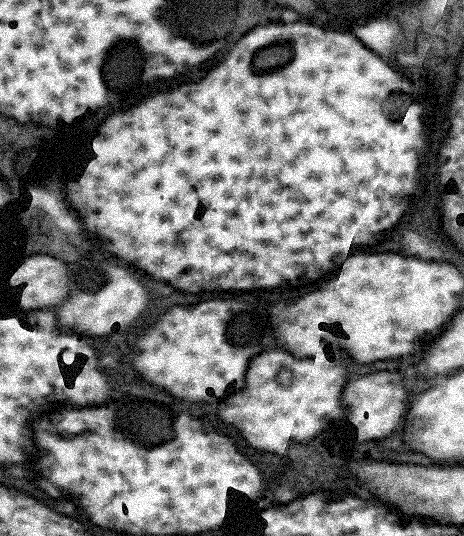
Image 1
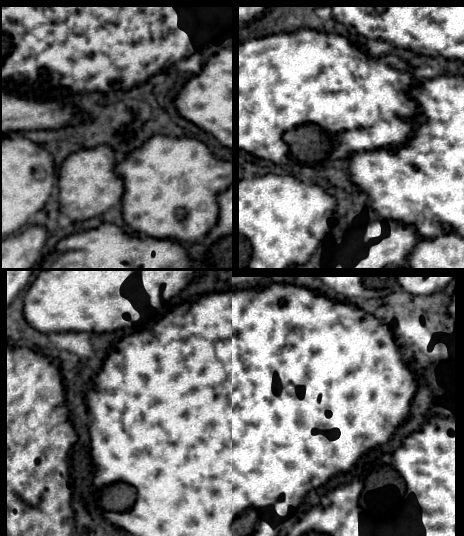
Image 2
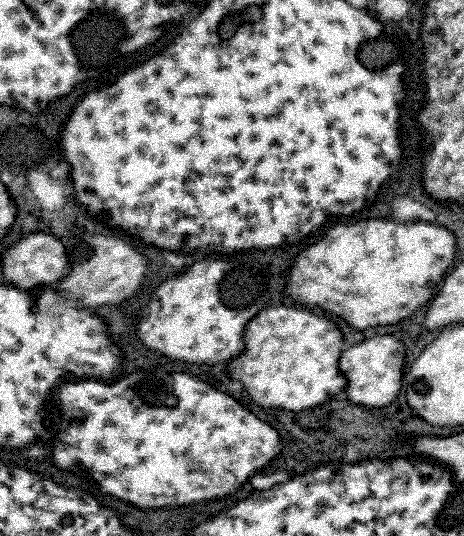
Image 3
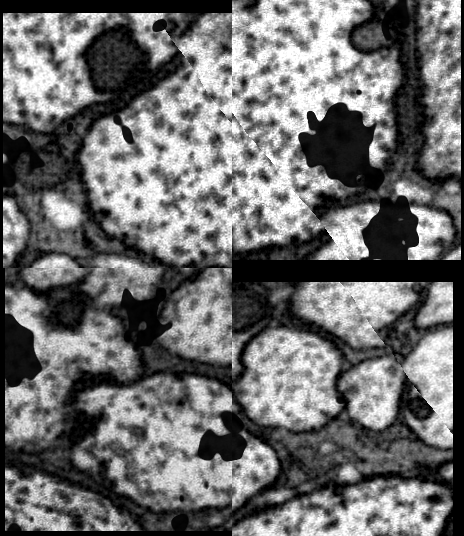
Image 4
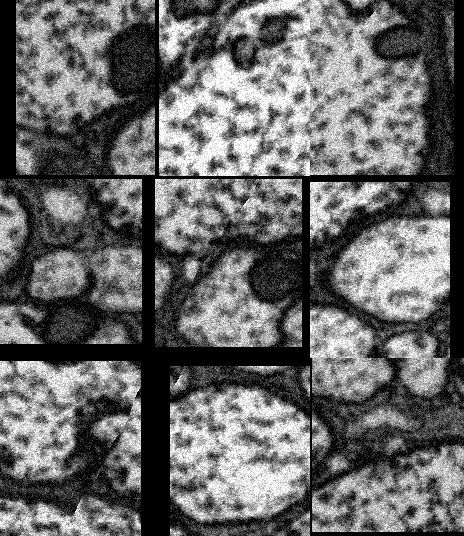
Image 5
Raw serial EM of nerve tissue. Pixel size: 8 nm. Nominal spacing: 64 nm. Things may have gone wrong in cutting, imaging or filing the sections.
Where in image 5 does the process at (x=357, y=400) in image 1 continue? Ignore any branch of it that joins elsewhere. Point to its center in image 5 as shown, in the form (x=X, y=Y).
(x=421, y=358)

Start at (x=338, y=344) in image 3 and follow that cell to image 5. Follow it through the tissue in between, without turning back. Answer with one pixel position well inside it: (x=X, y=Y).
(x=327, y=356)

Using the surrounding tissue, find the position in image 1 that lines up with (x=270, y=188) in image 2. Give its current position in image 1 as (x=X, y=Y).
(x=197, y=386)

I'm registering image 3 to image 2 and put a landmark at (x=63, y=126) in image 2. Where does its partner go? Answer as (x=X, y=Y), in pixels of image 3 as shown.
(x=388, y=432)

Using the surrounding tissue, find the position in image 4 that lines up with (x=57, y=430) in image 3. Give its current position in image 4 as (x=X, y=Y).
(x=68, y=432)

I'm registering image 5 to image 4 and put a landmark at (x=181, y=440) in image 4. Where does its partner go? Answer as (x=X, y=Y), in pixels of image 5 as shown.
(x=226, y=451)

